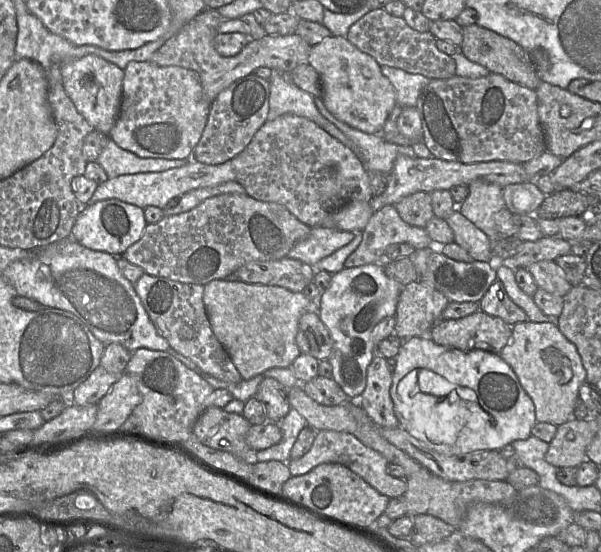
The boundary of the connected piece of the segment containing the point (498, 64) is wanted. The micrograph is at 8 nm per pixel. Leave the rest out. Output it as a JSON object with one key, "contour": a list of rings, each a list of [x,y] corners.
{"contour":[[[472,24],[462,27],[462,43],[458,49],[468,60],[487,68],[490,73],[503,75],[506,79],[530,89],[536,89],[540,83],[530,54],[513,40],[490,29]]]}

